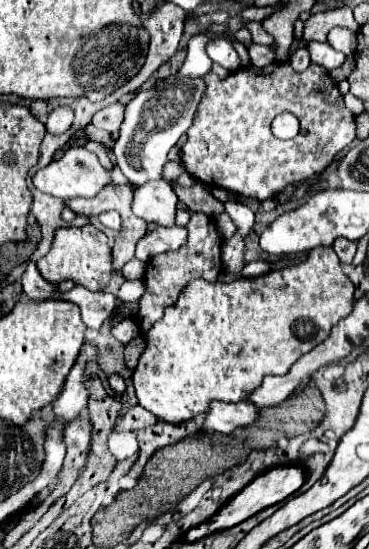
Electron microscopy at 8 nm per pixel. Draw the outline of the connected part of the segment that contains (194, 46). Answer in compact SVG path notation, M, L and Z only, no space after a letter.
M201 33L195 39L189 41L189 49L187 49L187 59L183 63L183 67L179 69L177 77L201 77L205 73L211 71L213 61L207 57L205 53L205 43L213 37L227 37L227 35L213 35L213 33Z

